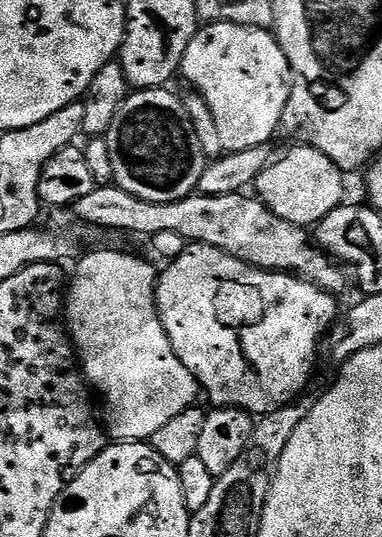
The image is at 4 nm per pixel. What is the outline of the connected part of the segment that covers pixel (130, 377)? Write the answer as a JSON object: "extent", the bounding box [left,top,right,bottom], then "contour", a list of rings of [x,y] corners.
{"extent":[66,249,202,443],"contour":[[[100,249],[80,259],[75,262],[76,274],[71,274],[66,289],[66,328],[70,340],[89,386],[104,396],[102,424],[107,436],[116,443],[147,442],[174,415],[193,408],[196,396],[199,398],[202,393],[196,376],[174,355],[174,347],[160,322],[156,310],[158,269],[132,253],[119,253],[116,249]]]}

